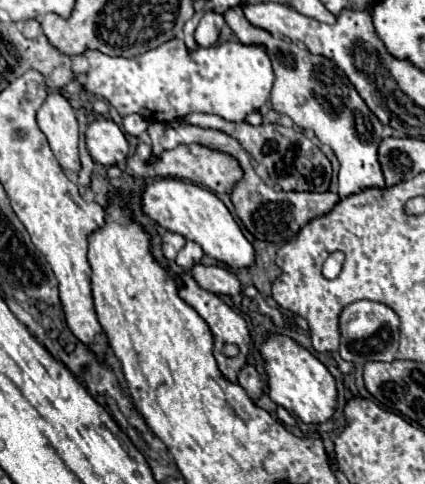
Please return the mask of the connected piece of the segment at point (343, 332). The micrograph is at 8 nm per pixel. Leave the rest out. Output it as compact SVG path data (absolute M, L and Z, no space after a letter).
M354 301L340 313L340 355L344 361L364 365L366 361L394 361L398 351L398 315L384 303Z

